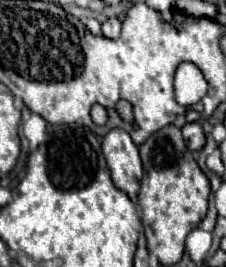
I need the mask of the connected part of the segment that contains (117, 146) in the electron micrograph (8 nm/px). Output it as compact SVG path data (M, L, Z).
M113 128L103 138L101 148L111 170L113 184L131 198L139 196L143 166L139 158L139 148L137 144L133 144L131 136L121 128Z

